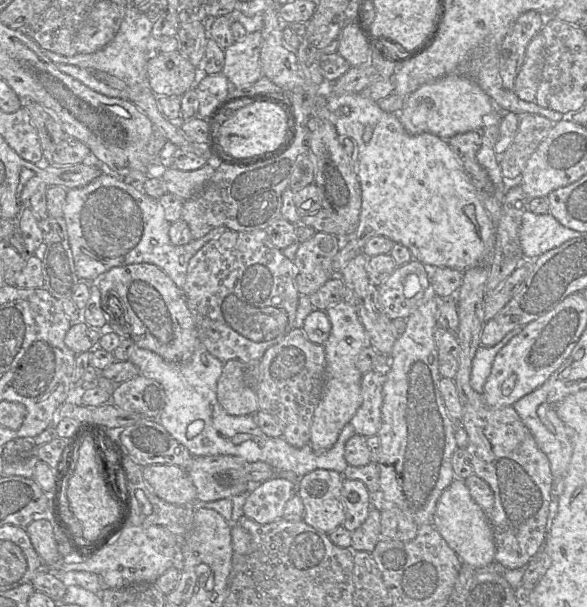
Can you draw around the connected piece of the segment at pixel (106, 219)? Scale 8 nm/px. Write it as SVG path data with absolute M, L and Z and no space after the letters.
M103 171L83 187L67 190L63 217L76 274L80 282L89 287L96 285L97 278L111 268L151 263L161 268L177 287L183 289L190 259L207 242L228 230L225 226L215 227L202 238L193 239L185 245L174 245L169 238L171 223L167 221L159 199L108 171Z

